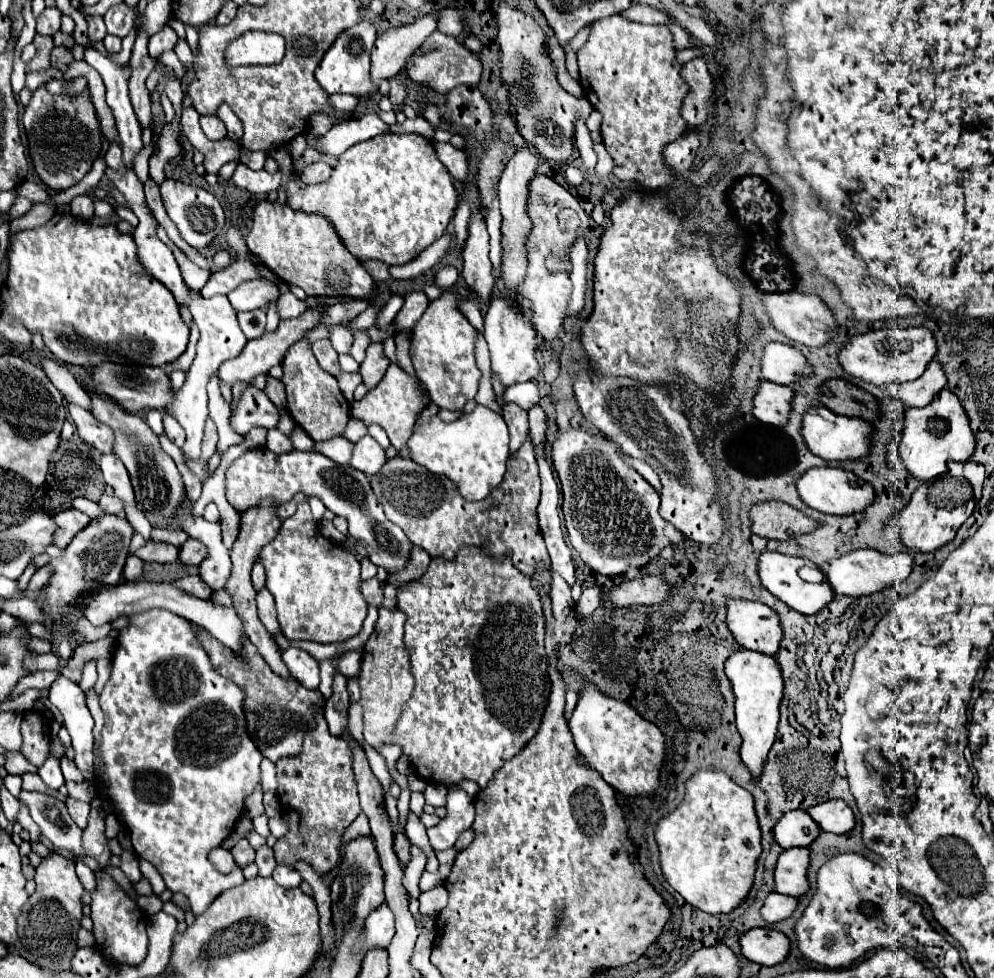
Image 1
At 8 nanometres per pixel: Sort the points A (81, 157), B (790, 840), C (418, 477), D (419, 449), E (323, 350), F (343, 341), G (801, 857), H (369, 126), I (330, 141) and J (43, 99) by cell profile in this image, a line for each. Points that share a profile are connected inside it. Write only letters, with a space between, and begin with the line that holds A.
A J
B
C
D
E
F
G
H I

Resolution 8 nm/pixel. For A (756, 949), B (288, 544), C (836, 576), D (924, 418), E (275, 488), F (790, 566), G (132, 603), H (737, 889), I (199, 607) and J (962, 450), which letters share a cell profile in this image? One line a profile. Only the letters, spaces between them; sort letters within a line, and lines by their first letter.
A
B
C
D J
E
F
G I
H

